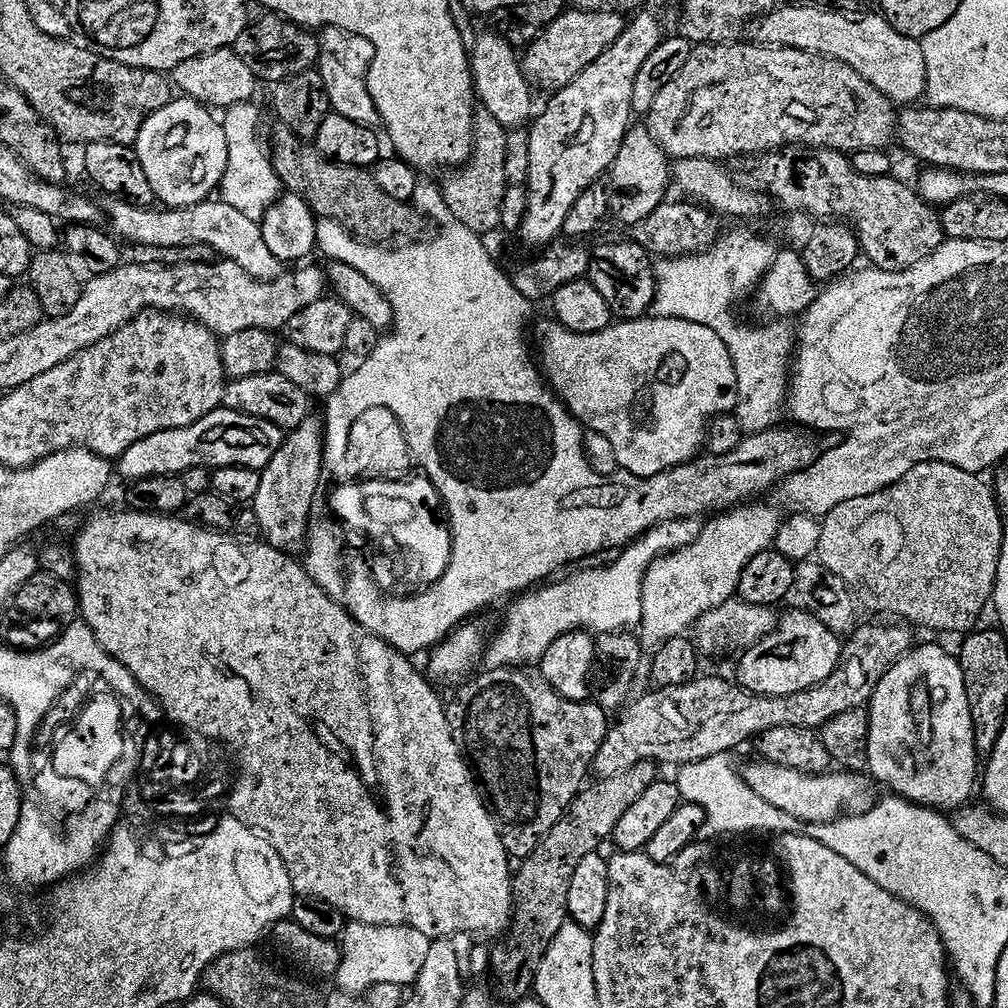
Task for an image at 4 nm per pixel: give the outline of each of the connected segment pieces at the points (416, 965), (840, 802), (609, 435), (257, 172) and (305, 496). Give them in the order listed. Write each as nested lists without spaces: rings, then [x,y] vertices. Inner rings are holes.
[[[349,923],[342,933],[340,968],[336,971],[335,983],[340,983],[337,984],[339,991],[347,994],[366,994],[382,983],[412,986],[425,965],[432,943],[426,934],[418,934],[418,930],[407,926],[399,928]]]
[[[756,760],[756,763],[743,767],[742,775],[750,788],[777,813],[784,813],[800,822],[806,822],[805,825],[808,826],[831,822],[842,815],[861,814],[872,806],[869,781],[866,778],[866,781],[858,779],[850,772],[832,770],[814,775],[765,760]]]
[[[655,314],[645,315],[639,320],[621,320],[598,333],[574,333],[556,322],[551,324],[544,332],[544,364],[542,360],[547,383],[585,429],[593,428],[608,440],[613,458],[625,473],[637,477],[656,476],[701,455],[702,449],[694,442],[694,436],[690,436],[692,418],[715,417],[720,414],[722,404],[722,400],[718,400],[722,396],[714,398],[716,392],[706,396],[706,390],[714,390],[716,384],[704,384],[704,380],[716,380],[720,368],[726,373],[732,372],[727,346],[714,330],[689,320]]]
[[[255,103],[235,104],[227,109],[222,123],[228,147],[228,170],[222,181],[222,200],[257,222],[263,220],[271,204],[282,195],[282,185],[276,176],[266,144],[260,141],[260,112]]]
[[[309,414],[297,428],[291,429],[283,437],[274,458],[260,472],[258,494],[252,500],[251,507],[256,508],[256,520],[264,531],[263,539],[267,547],[291,553],[292,548],[305,543],[309,521],[312,520],[312,503],[316,500],[320,475],[324,472],[325,431],[325,421],[321,417],[319,420],[316,414]]]

